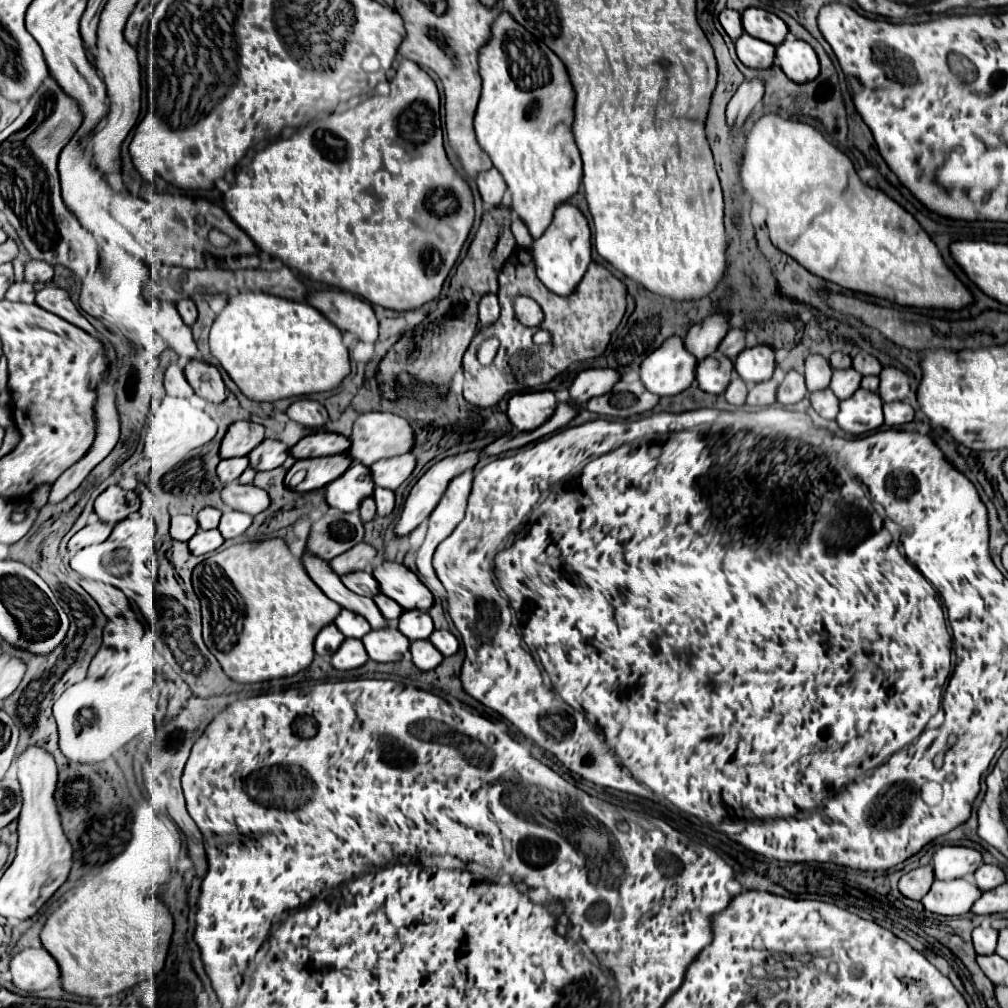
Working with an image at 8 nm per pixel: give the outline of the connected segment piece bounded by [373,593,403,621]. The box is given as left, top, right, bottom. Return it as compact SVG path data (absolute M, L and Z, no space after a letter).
M375 595L373 597L373 601L377 603L377 607L379 607L379 611L381 611L381 615L385 615L385 619L387 621L391 621L391 619L399 619L399 615L403 613L403 607L399 607L397 603L393 603L393 599L389 599L389 597L385 597L385 595Z

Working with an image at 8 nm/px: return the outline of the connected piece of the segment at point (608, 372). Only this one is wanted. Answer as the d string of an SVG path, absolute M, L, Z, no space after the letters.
M609 367L603 369L585 369L577 375L575 383L569 389L569 401L573 405L583 405L591 397L605 395L607 391L613 389L613 385L621 379L621 373Z

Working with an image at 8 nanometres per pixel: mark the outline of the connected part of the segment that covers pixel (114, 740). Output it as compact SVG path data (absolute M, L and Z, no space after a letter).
M125 667L109 677L87 677L67 687L53 703L53 717L59 727L59 747L63 755L75 763L109 759L153 721L157 701L159 687L155 685L155 677L147 675L145 669L131 671L131 667Z

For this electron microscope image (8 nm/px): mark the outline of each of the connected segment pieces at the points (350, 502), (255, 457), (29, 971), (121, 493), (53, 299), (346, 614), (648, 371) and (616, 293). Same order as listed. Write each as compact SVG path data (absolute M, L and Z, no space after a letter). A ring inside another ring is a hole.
M355 463L327 487L327 503L339 511L355 511L365 497L373 495L373 489L369 467Z
M265 437L263 443L259 443L257 449L249 453L249 461L255 471L267 471L267 469L275 469L283 465L287 455L289 455L289 449L283 441Z
M23 949L11 959L11 975L13 983L27 991L41 991L59 983L59 967L53 955L41 949Z
M113 485L99 495L95 511L99 513L101 521L115 525L125 517L129 517L133 511L139 511L139 507L141 507L141 499L137 497L137 493Z
M55 285L45 287L45 289L37 291L35 303L37 303L39 307L43 307L45 311L55 313L55 315L63 317L65 321L69 321L69 323L81 327L83 331L87 331L87 333L99 337L99 333L95 331L95 327L77 311L77 307L73 305L73 301L69 299L69 295L67 295L63 289L59 289L59 287L55 287Z
M341 609L339 617L335 619L335 625L339 627L339 631L345 637L353 637L353 639L361 639L363 635L367 635L371 631L369 623L365 623L365 619L361 619L361 615L357 615L349 609Z
M669 337L641 365L641 381L655 395L677 395L695 379L697 359L685 351L681 337Z
M517 247L513 255L509 257L509 261L503 265L499 273L499 287L501 287L499 289L499 303L501 303L499 321L491 325L489 329L483 329L483 331L479 329L469 349L463 355L463 373L465 373L463 395L469 403L477 407L493 407L507 393L513 393L513 391L537 389L539 385L545 385L553 377L563 373L571 363L599 357L605 351L611 339L611 333L617 329L627 309L627 299L625 299L627 287L603 265L591 263L581 283L577 285L577 291L569 297L561 297L561 295L553 295L551 291L545 291L545 285L535 275L533 255L529 255L529 249L521 249L521 247ZM519 295L539 299L539 307L543 309L543 315L545 315L539 327L525 327L517 321L515 311L513 311L513 299ZM537 329L551 331L553 335L551 343L535 345L531 337L535 335ZM489 337L499 339L499 351L493 363L485 367L477 359L477 349Z

